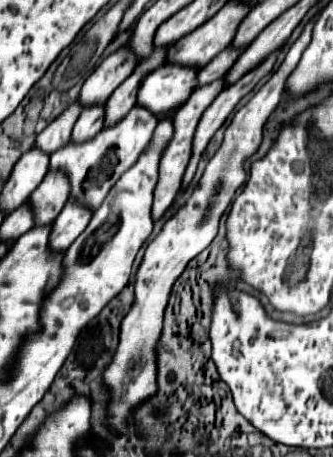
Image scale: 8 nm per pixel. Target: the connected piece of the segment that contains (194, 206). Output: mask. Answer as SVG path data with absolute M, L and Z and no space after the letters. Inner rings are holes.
M317 16L307 22L307 26L303 28L301 36L291 44L291 48L289 48L285 60L281 62L281 66L257 90L257 94L243 108L237 110L237 114L233 116L231 124L227 126L225 140L223 140L221 148L209 160L209 164L207 164L207 168L203 172L203 178L199 180L193 196L187 200L185 206L181 206L177 210L177 214L171 220L165 222L161 234L145 250L143 262L141 262L139 272L137 272L137 282L135 282L135 302L133 302L129 314L121 322L119 348L117 348L117 352L115 352L115 356L113 356L109 368L105 370L105 376L103 376L107 386L111 388L111 418L109 418L109 424L117 432L121 432L125 436L131 434L131 428L129 428L131 408L135 408L139 402L143 402L145 398L149 398L157 390L157 382L155 382L155 374L157 374L157 370L155 370L155 342L157 342L157 338L161 334L163 310L167 306L167 298L169 298L171 286L179 278L179 274L185 270L189 260L195 258L203 248L207 248L211 244L211 240L215 238L221 214L229 206L235 190L245 182L243 160L249 158L259 148L259 144L261 144L261 128L263 128L265 120L269 118L269 114L279 104L279 98L281 98L281 94L285 90L285 82L287 82L289 74L295 70L301 54L309 46L315 20L317 20ZM123 362L129 364L129 370L123 368Z

